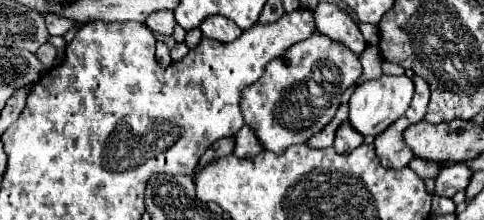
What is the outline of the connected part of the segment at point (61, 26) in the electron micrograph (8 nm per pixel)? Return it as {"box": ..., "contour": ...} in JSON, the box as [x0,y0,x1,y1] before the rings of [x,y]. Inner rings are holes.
{"box":[45,16,81,36],"contour":[[[45,16],[45,26],[47,26],[47,32],[53,34],[53,36],[63,36],[69,28],[73,26],[81,26],[81,24],[75,24],[75,22],[67,22],[67,18],[59,18],[59,16]]]}

